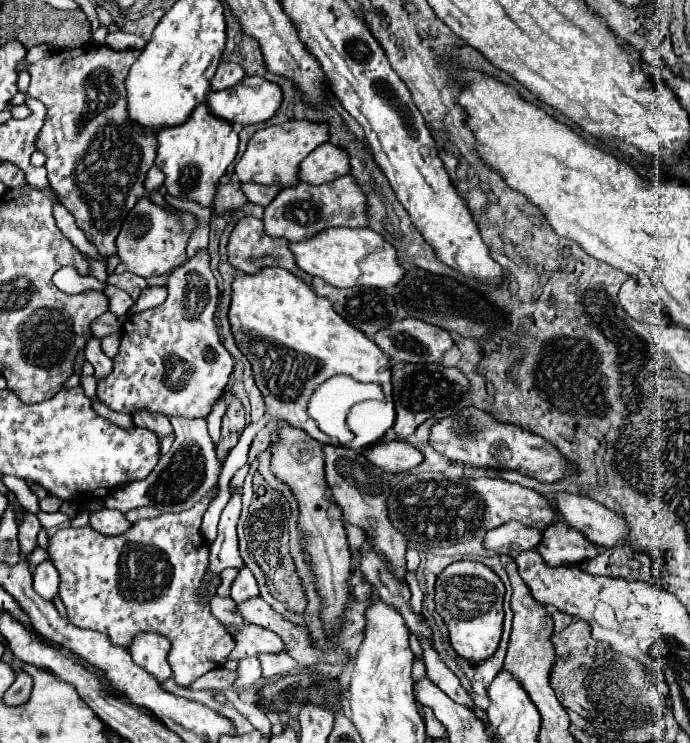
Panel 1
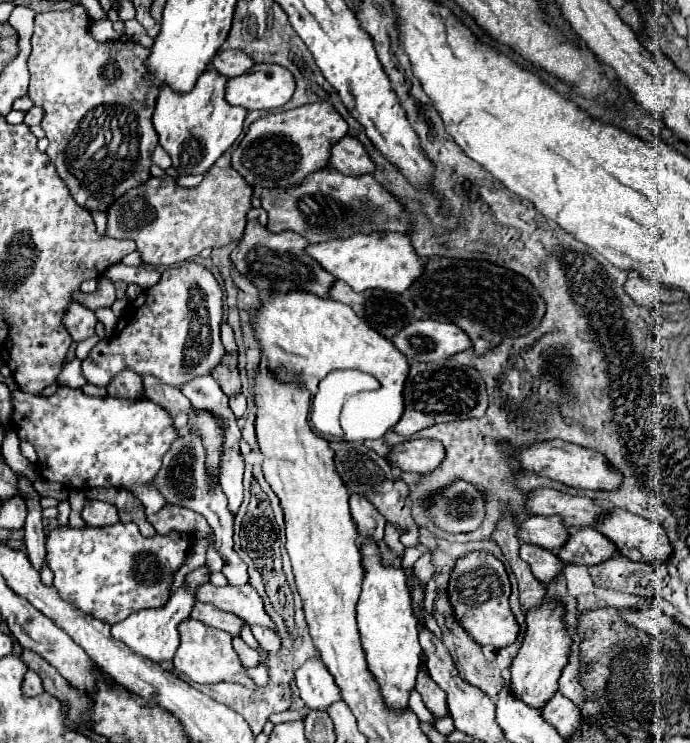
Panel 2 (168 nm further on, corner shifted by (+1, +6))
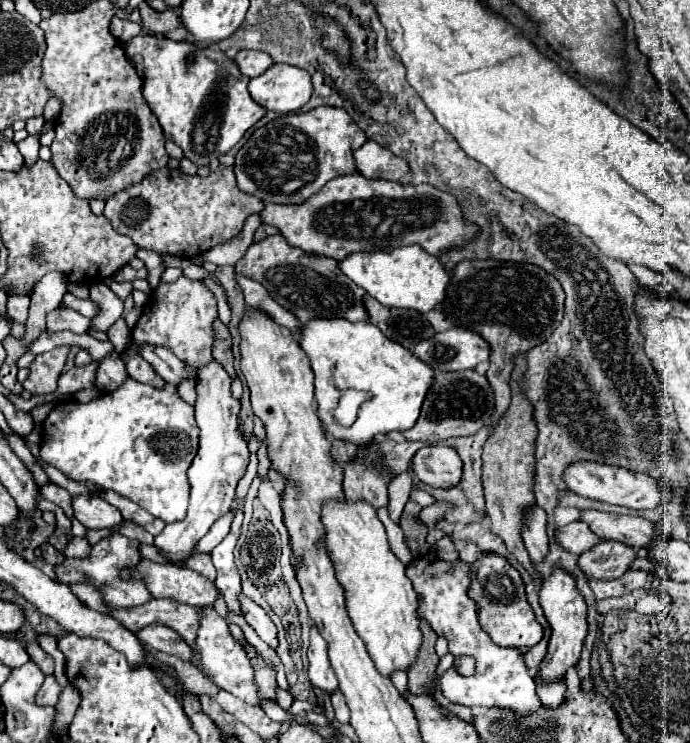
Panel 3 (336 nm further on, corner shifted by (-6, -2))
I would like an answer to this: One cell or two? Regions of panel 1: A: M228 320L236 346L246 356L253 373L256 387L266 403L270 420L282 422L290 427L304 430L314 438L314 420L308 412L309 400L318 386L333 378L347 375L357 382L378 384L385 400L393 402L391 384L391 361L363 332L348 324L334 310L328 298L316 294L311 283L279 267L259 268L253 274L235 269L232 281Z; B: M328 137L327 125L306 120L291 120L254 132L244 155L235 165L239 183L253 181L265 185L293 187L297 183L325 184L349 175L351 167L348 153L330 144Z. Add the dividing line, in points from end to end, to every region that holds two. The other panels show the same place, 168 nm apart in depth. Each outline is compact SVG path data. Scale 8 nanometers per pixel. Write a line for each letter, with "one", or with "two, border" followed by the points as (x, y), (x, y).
A: one
B: two, border (327, 141), (318, 145), (299, 164), (296, 174), (297, 182)

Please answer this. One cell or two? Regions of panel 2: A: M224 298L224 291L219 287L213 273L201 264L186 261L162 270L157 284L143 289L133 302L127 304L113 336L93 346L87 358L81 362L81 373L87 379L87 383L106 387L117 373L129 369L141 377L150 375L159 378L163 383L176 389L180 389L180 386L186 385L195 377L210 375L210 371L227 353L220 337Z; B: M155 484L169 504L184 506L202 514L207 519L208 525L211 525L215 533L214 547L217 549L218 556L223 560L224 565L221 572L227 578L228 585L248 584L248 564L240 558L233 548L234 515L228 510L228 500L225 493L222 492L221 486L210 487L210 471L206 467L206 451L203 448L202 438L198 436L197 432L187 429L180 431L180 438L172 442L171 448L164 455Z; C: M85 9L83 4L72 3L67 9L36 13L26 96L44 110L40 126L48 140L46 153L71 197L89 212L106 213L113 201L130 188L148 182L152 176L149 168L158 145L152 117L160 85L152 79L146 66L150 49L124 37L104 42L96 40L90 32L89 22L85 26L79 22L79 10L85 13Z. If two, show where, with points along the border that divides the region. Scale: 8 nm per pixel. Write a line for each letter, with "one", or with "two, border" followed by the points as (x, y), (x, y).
A: one
B: one
C: one

